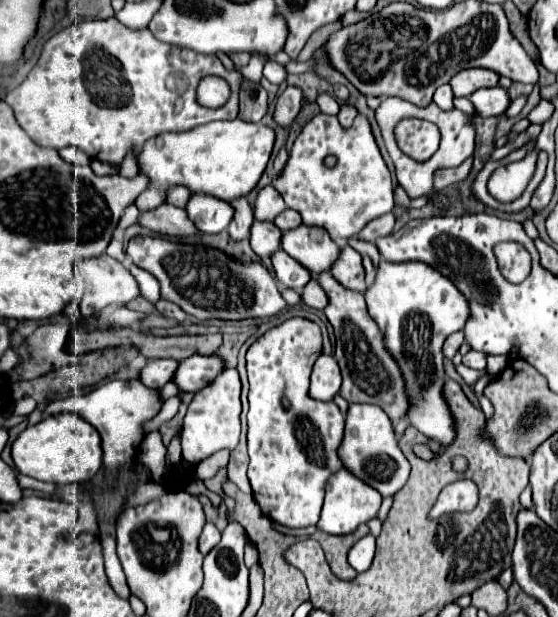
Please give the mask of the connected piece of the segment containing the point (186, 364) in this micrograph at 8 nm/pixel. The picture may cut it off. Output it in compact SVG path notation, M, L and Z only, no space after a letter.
M193 355L179 363L173 381L183 393L195 393L207 387L225 369L225 359L215 355Z

